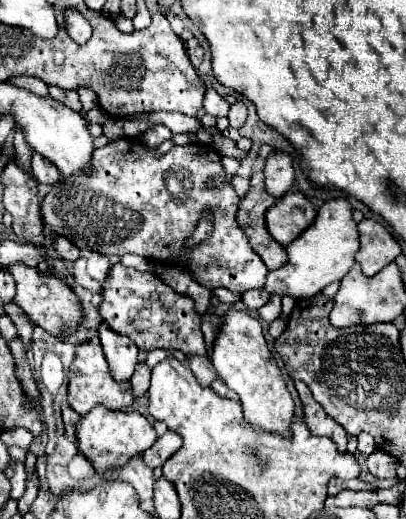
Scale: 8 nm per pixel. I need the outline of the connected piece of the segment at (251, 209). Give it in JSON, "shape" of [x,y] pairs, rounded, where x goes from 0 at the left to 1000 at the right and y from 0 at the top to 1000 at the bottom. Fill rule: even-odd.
{"shape":[[[648,329],[618,337],[618,360],[608,376],[599,380],[589,407],[584,407],[584,426],[594,441],[603,445],[623,484],[648,499],[658,518],[687,518],[707,503],[702,476],[692,476],[667,449],[658,445],[653,430],[653,410],[658,403],[677,391],[682,383],[658,372],[653,364],[653,337]]]}

